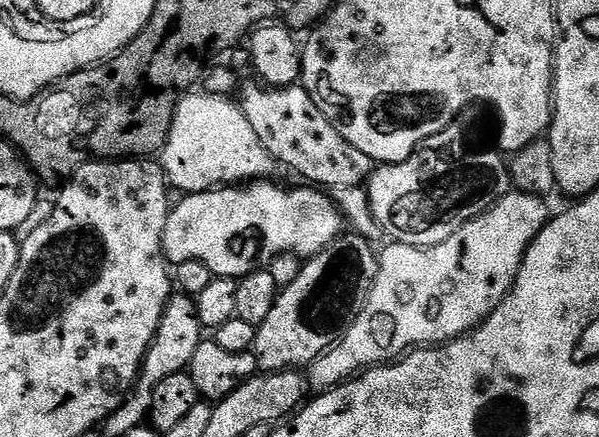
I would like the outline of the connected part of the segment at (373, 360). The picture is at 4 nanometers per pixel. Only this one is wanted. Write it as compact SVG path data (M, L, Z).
M508 191L507 195L500 196L499 200L486 212L482 212L480 216L474 216L467 224L462 224L455 231L449 232L437 246L429 246L428 248L414 248L408 244L391 242L378 253L379 269L375 275L375 280L371 284L371 289L367 295L366 301L362 308L358 309L357 315L346 325L345 331L340 335L338 341L331 345L314 364L310 365L311 380L309 376L309 384L315 387L315 390L325 390L334 387L336 384L342 383L343 380L353 376L360 370L366 370L377 364L385 364L394 361L396 358L424 346L438 346L446 344L448 340L455 340L459 336L465 335L473 328L479 327L480 322L488 316L507 296L507 291L515 284L515 279L519 273L519 267L523 261L523 255L526 254L527 248L531 244L535 236L543 229L549 219L549 211L547 212L548 201L541 196L534 196L528 192Z

